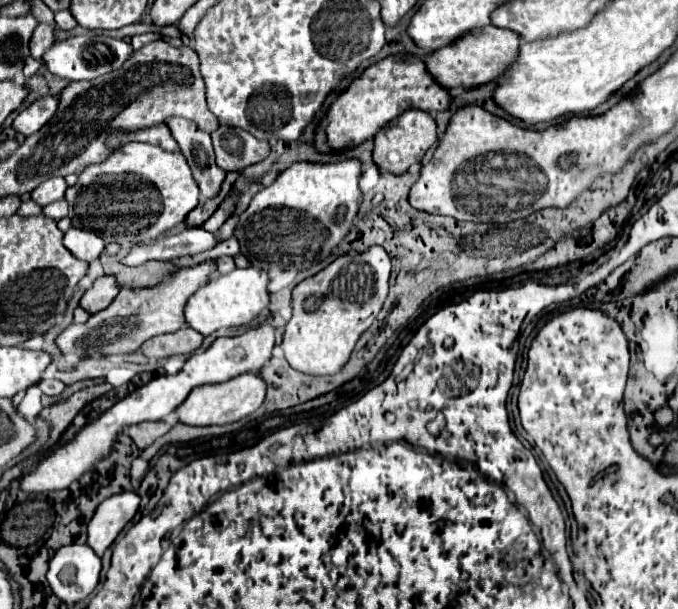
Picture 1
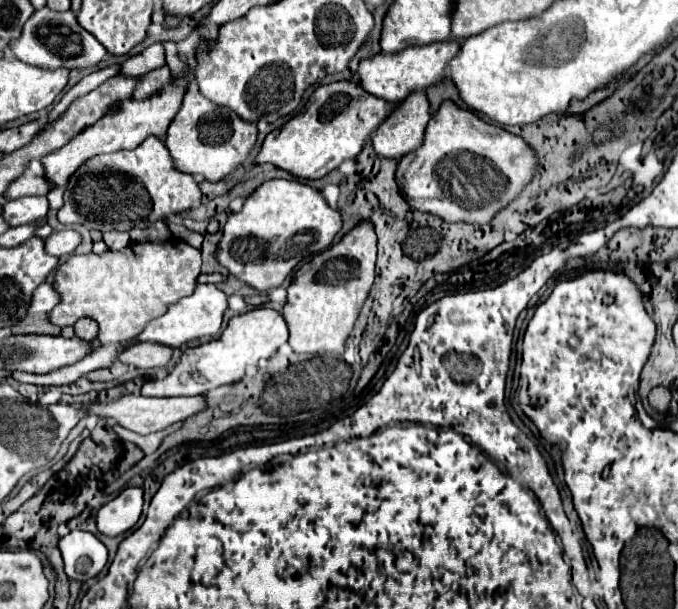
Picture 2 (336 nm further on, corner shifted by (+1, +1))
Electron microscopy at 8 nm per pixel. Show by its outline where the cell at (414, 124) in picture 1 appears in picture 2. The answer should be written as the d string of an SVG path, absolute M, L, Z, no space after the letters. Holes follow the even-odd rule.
M411 92L375 130L371 138L375 152L399 160L403 154L419 148L429 118L431 112L425 92Z

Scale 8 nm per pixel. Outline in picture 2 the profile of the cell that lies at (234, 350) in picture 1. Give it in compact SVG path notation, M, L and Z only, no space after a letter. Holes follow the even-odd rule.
M255 308L233 316L223 334L207 344L187 348L179 364L163 380L147 380L141 388L143 396L199 396L223 384L239 382L249 366L257 366L261 358L271 358L277 348L287 342L289 332L285 318L273 308Z

